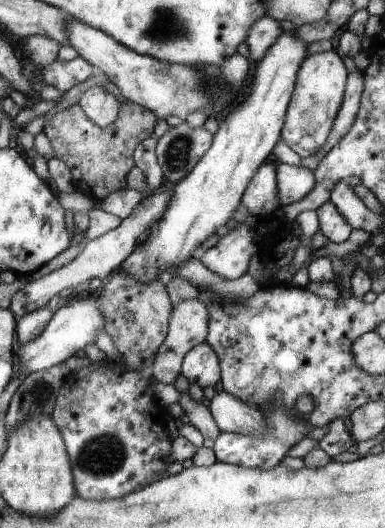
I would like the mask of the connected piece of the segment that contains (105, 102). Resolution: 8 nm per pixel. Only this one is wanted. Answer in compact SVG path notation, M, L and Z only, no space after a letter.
M94 85L83 92L79 104L95 124L109 126L119 115L119 100L105 87Z

